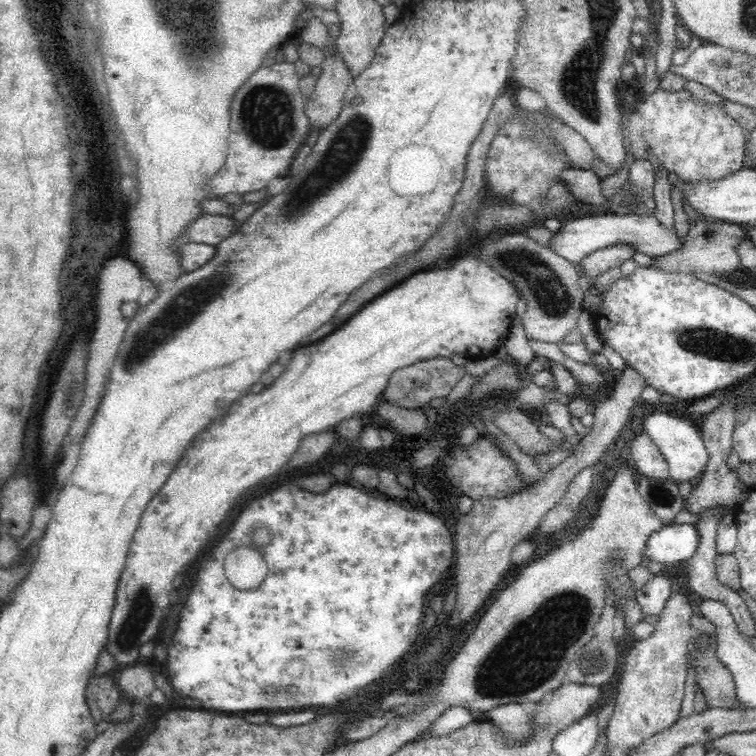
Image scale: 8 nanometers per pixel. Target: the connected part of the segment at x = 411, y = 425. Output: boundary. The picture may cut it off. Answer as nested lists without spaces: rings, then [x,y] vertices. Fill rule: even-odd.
[[[381,399],[377,403],[377,413],[385,421],[391,423],[391,428],[395,428],[398,432],[405,434],[410,431],[418,434],[422,433],[428,422],[428,416],[423,409],[403,409],[398,405],[393,405]]]

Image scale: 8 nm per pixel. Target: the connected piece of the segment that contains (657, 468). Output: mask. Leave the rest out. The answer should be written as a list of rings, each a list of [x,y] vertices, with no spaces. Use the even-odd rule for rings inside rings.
[[[643,431],[635,436],[630,446],[630,452],[639,474],[648,478],[669,480],[667,460],[648,436],[648,433]]]

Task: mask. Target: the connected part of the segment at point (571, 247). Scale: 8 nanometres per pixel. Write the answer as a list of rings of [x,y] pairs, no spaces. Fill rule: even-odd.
[[[634,214],[598,215],[588,218],[578,218],[563,221],[563,225],[554,232],[550,238],[550,249],[558,256],[565,258],[570,264],[579,265],[580,260],[600,248],[612,246],[612,244],[631,244],[635,252],[648,254],[648,256],[664,256],[669,252],[675,251],[682,246],[685,241],[683,238],[676,237],[676,230],[662,227],[654,216],[634,216]]]

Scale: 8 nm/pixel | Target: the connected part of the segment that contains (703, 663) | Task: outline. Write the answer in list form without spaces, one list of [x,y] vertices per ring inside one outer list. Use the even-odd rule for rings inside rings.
[[[702,634],[691,636],[687,642],[686,660],[692,684],[697,683],[702,688],[707,708],[751,710],[738,705],[733,675],[716,657],[715,640],[715,635]]]

